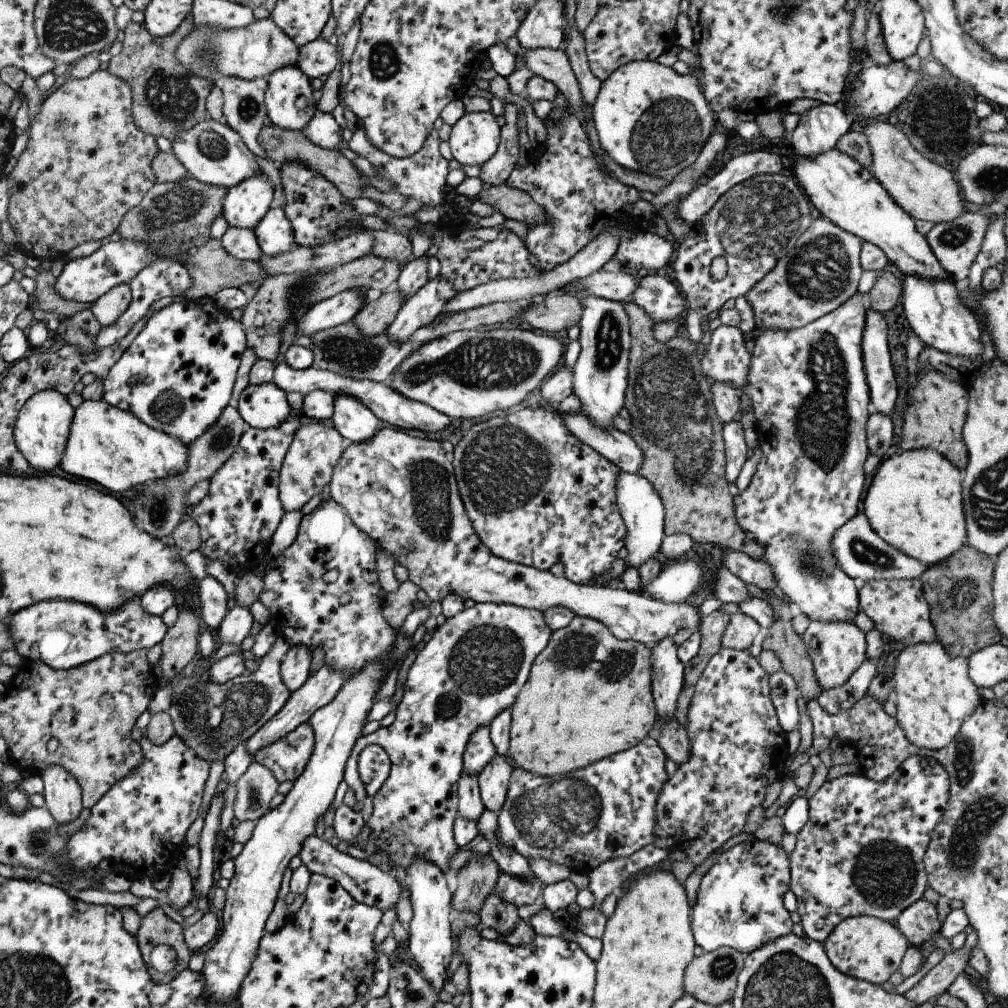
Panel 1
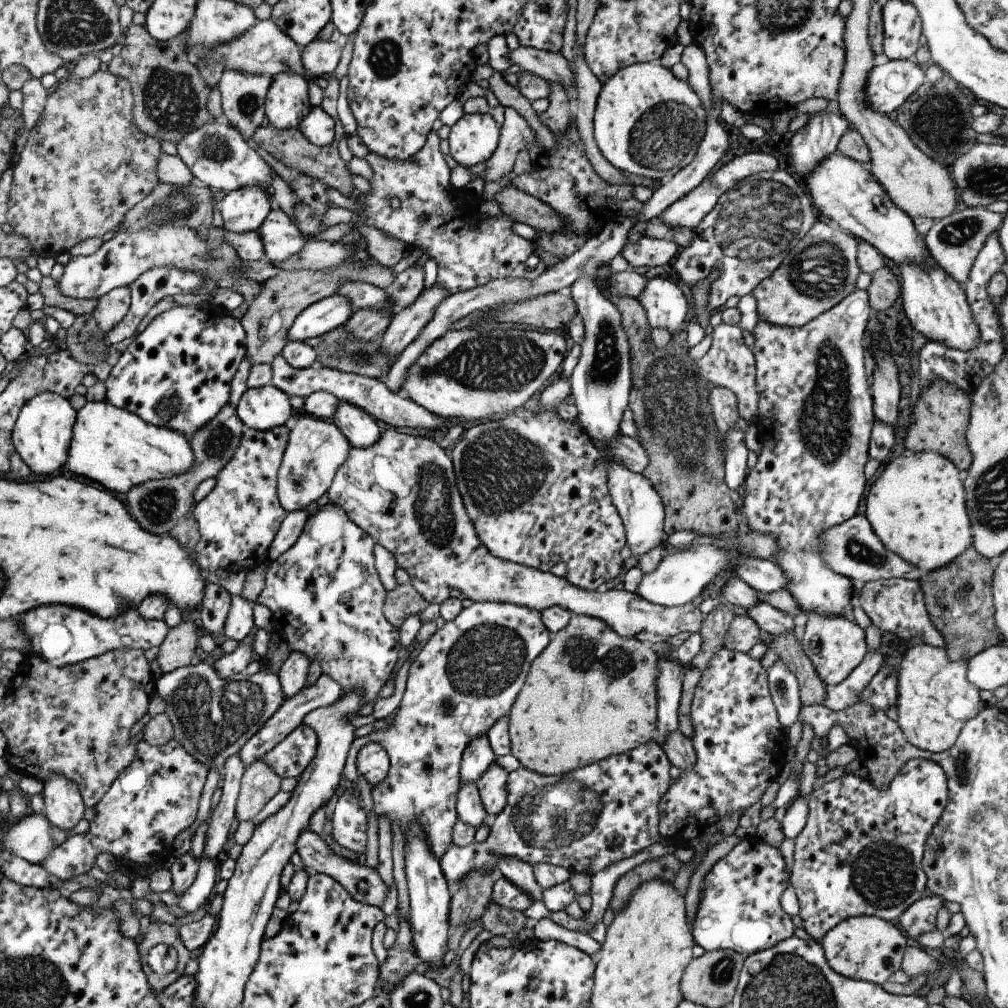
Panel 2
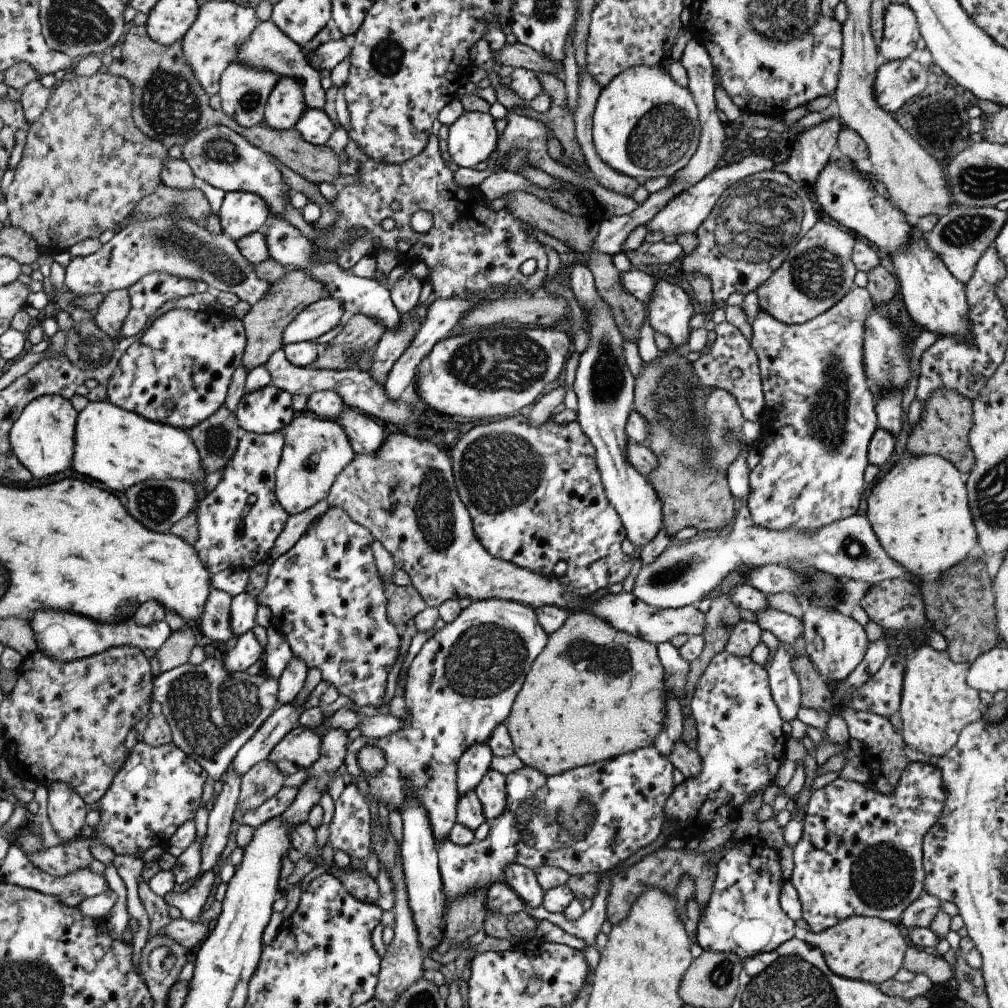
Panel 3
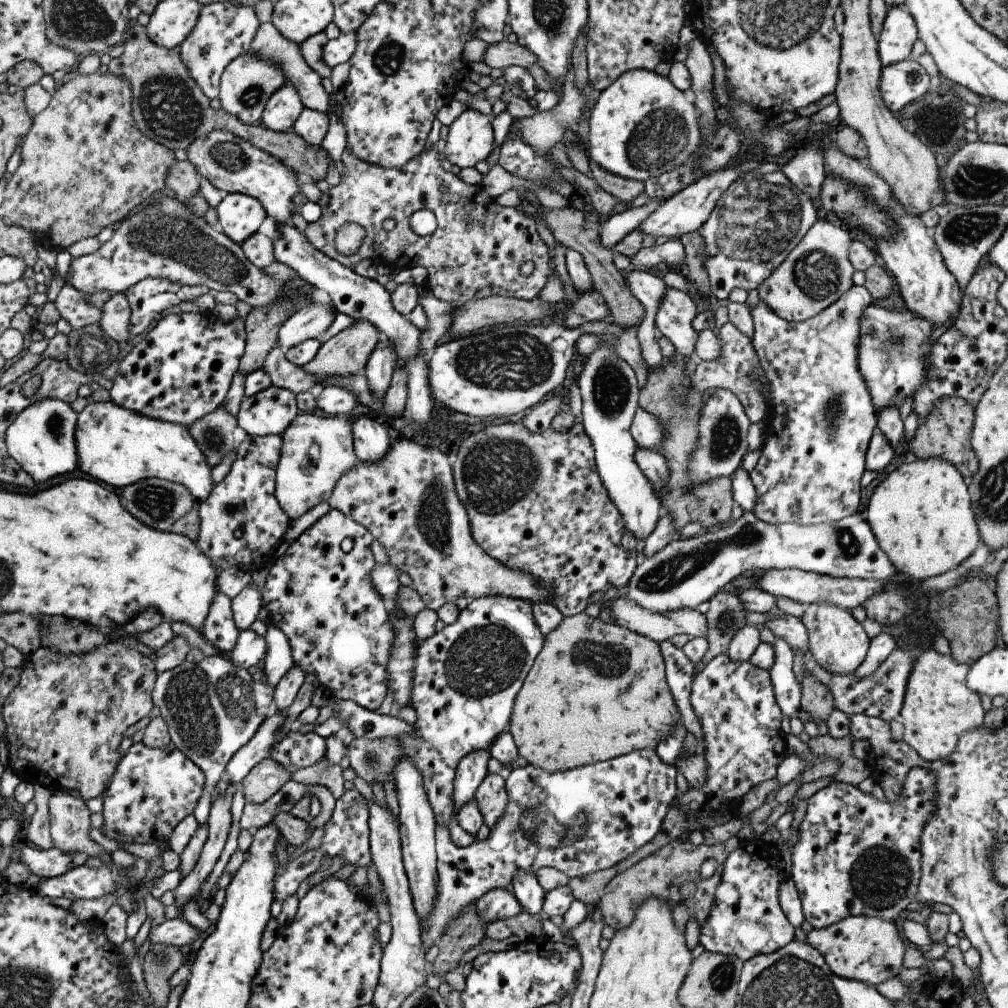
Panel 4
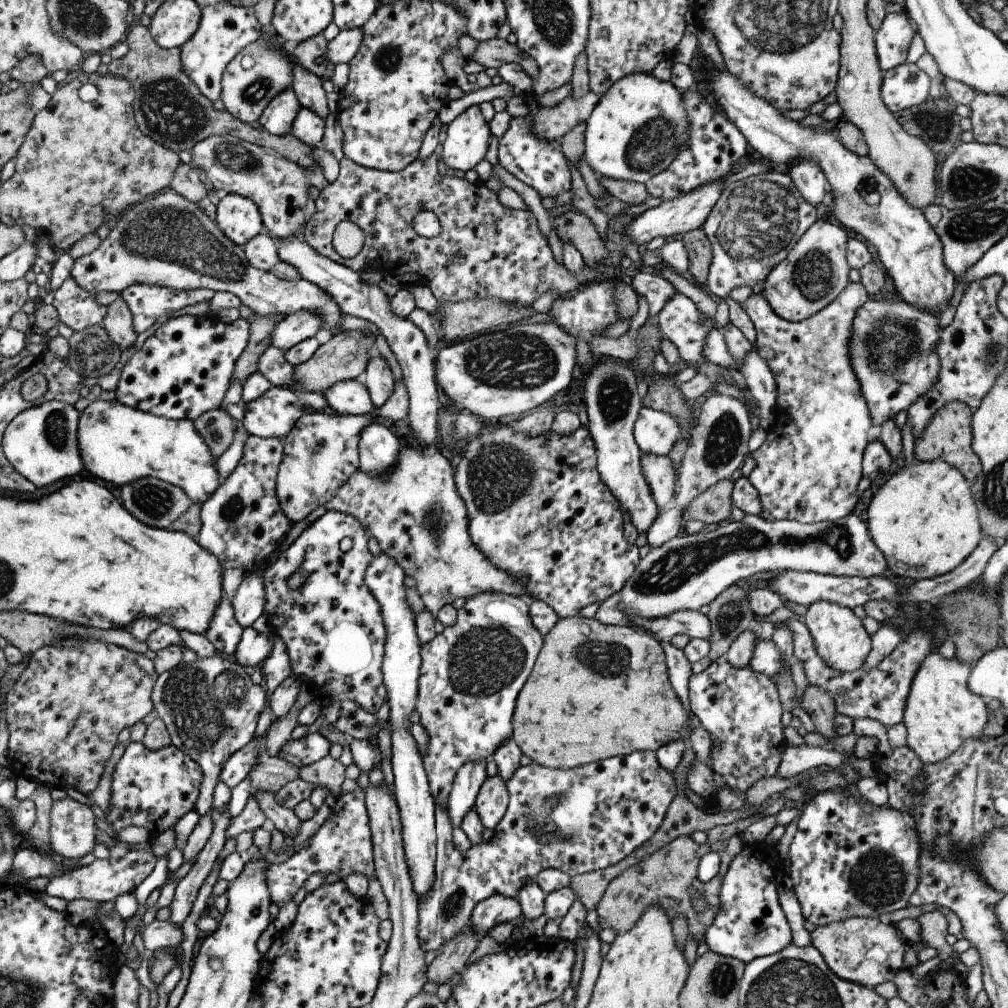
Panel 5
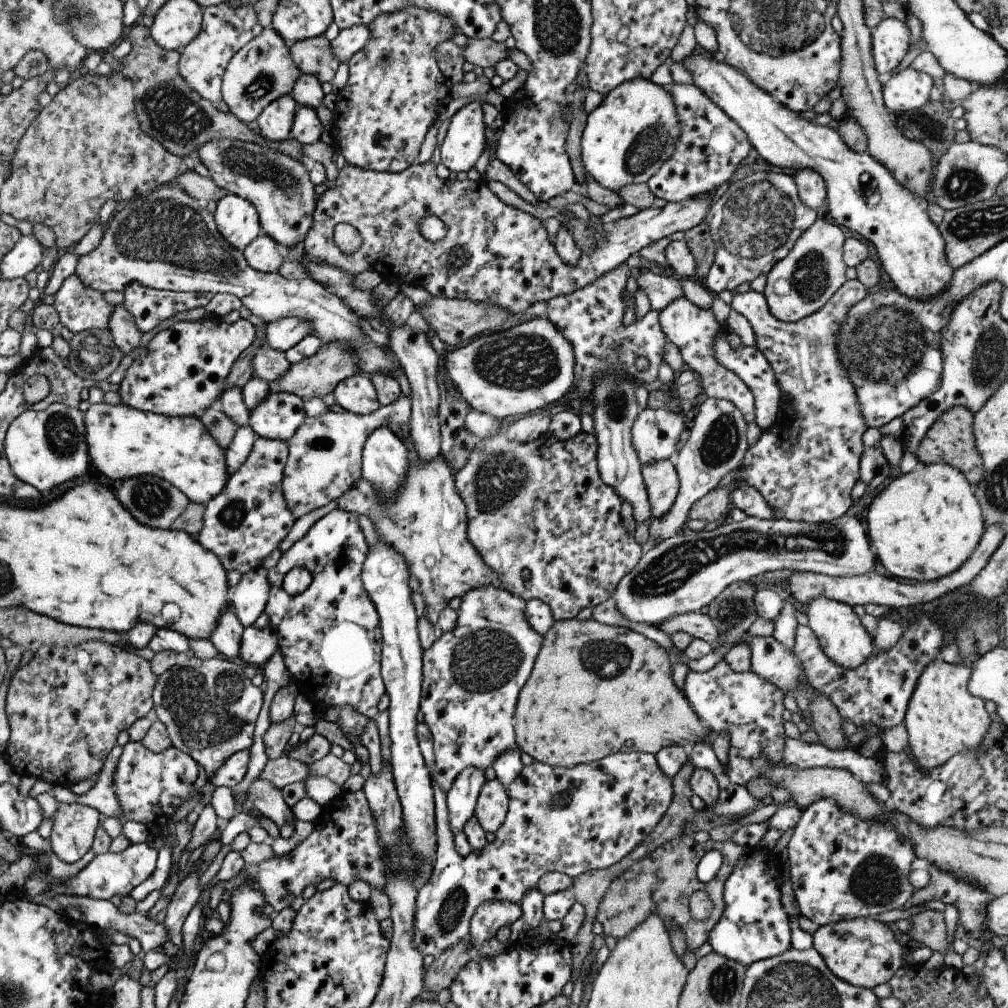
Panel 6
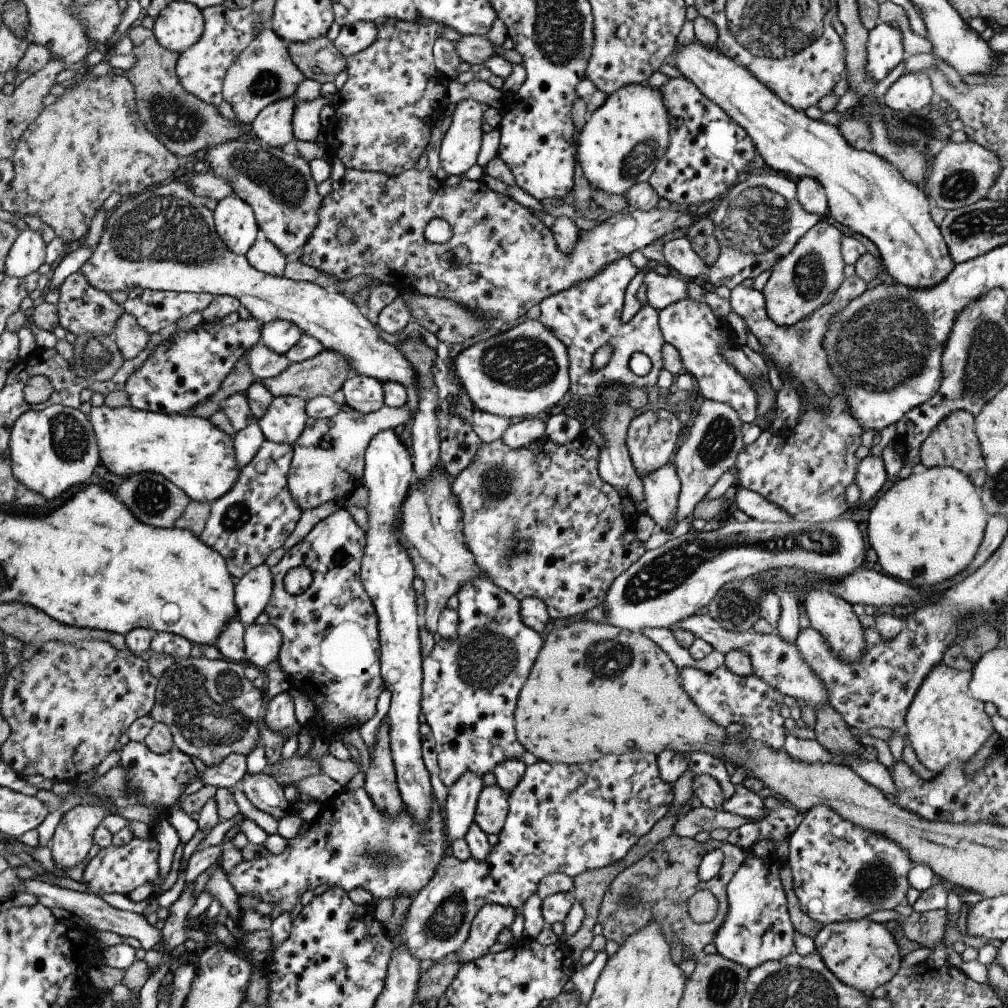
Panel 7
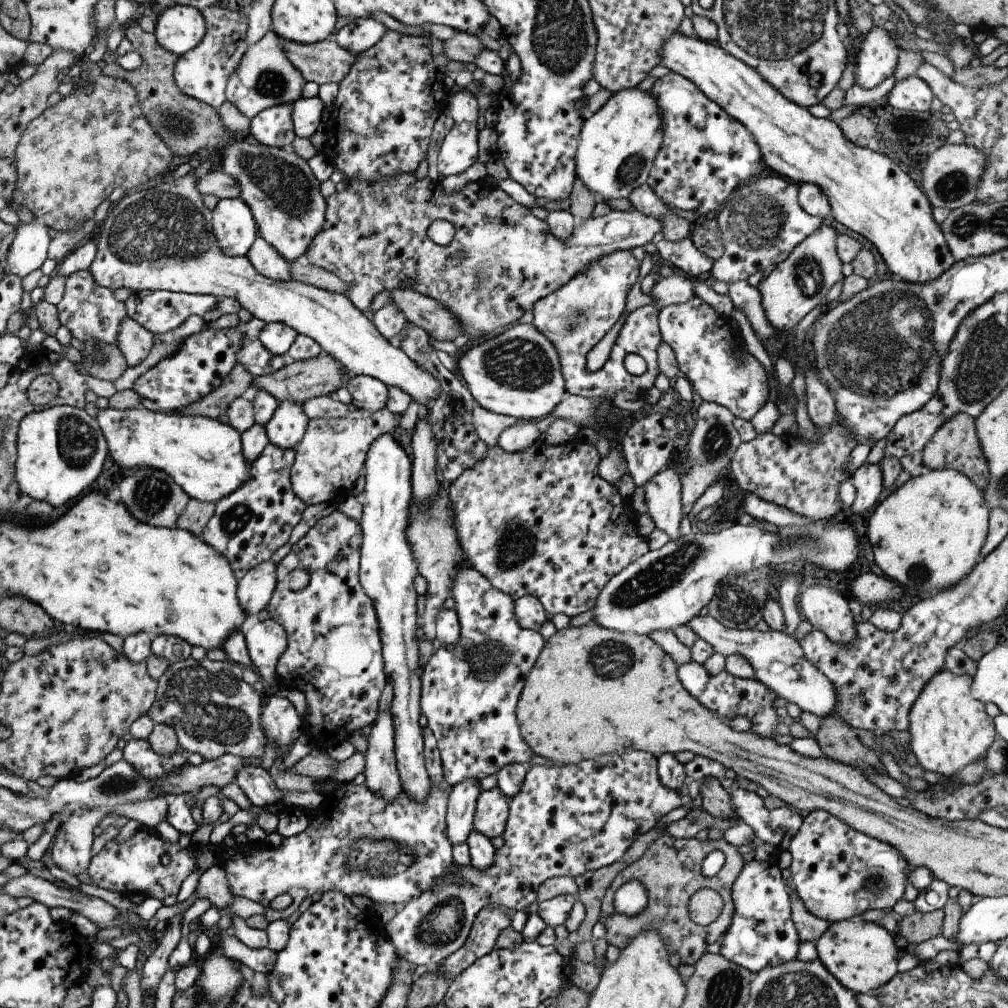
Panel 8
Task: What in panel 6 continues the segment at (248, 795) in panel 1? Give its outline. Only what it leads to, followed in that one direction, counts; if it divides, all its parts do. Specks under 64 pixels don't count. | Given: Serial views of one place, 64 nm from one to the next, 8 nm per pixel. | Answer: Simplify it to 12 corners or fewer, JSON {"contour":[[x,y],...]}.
{"contour":[[282,755],[268,760],[256,780],[281,790],[305,780],[306,764]]}

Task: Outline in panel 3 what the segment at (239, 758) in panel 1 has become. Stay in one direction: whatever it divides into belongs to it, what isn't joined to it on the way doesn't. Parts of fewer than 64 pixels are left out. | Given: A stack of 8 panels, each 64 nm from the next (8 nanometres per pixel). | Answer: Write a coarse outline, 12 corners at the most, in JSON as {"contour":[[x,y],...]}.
{"contour":[[230,766],[210,804],[198,876],[217,866],[231,833],[241,778]]}

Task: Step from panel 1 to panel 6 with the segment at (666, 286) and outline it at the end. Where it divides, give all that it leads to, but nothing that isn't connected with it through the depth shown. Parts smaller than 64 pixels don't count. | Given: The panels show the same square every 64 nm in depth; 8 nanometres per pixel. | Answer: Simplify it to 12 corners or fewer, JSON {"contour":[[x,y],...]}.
{"contour":[[682,296],[659,312],[704,394],[754,423],[755,398],[714,356],[724,329]]}

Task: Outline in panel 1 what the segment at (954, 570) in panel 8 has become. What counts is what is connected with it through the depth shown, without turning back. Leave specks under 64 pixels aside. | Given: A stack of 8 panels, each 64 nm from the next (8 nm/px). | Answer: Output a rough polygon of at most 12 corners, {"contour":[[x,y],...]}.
{"contour":[[931,448],[883,459],[874,532],[930,565],[966,545],[960,470]]}

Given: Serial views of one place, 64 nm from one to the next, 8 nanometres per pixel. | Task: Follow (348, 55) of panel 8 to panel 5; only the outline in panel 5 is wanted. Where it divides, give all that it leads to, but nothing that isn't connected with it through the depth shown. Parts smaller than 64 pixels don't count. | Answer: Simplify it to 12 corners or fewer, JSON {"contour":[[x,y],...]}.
{"contour":[[323,33],[296,46],[291,59],[318,78],[331,80]]}

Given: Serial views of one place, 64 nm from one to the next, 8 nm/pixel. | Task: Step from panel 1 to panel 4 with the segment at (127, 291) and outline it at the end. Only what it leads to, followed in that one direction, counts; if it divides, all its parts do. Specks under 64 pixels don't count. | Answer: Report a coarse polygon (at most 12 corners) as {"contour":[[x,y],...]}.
{"contour":[[123,293],[101,309],[101,330],[119,344],[129,342],[131,309]]}

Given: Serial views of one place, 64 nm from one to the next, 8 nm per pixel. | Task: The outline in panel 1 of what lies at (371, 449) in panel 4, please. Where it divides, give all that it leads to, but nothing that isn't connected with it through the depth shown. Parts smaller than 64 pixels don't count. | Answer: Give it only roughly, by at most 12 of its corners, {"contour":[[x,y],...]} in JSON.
{"contour":[[334,394],[333,427],[348,442],[370,440],[381,420],[364,402]]}

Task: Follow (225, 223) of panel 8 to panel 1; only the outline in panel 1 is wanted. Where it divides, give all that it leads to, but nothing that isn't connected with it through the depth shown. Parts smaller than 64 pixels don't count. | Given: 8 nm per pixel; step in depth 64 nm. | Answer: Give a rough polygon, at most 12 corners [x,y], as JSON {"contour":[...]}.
{"contour":[[264,174],[228,189],[222,215],[254,229],[274,206]]}

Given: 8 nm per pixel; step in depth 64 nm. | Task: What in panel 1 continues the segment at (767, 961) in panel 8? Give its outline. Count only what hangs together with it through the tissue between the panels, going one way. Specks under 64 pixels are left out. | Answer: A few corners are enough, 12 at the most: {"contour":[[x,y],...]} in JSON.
{"contour":[[753,838],[702,877],[690,926],[747,956],[792,933],[789,855]]}

